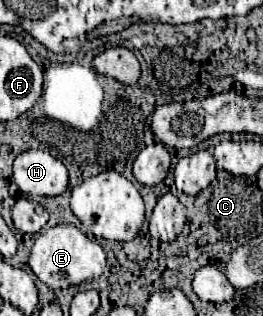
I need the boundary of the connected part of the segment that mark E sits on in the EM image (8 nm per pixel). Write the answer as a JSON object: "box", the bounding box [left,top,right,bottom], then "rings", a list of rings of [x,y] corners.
{"box":[28,224,106,290],"rings":[[[60,224],[60,226],[52,226],[36,236],[36,242],[30,250],[28,266],[46,286],[50,286],[54,290],[68,288],[72,284],[80,284],[80,282],[100,276],[106,266],[106,252],[96,240],[90,240],[74,224]]]}

